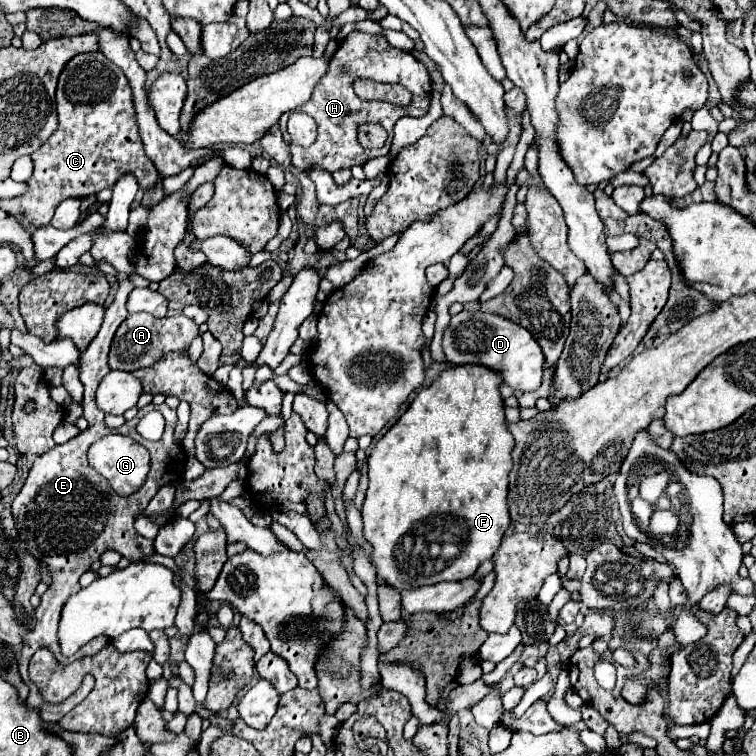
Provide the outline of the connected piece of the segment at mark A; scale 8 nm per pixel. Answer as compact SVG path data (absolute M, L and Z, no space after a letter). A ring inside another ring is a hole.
M135 313L129 315L117 329L115 339L111 343L109 353L109 367L111 369L123 369L123 371L135 371L145 369L157 363L161 355L167 355L169 351L185 351L195 337L199 337L199 327L195 321L187 319L185 315L171 315L157 319L149 313Z

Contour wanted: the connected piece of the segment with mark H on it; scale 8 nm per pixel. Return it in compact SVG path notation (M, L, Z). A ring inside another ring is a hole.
M353 31L347 35L345 43L339 45L337 55L333 57L333 63L329 67L329 73L319 81L319 85L313 91L313 99L299 107L299 111L315 119L317 139L309 147L291 145L291 163L299 169L325 169L329 173L335 173L339 169L363 165L371 157L387 155L393 139L393 125L397 123L397 119L403 115L423 117L429 111L429 101L431 101L431 79L425 65L413 59L411 53L391 47L383 35L367 35ZM357 77L369 77L381 83L401 83L413 93L411 103L405 107L387 101L371 101L371 123L379 123L387 131L387 143L383 145L383 149L377 151L363 147L357 139L359 125L369 123L369 101L363 101L353 93L353 79Z

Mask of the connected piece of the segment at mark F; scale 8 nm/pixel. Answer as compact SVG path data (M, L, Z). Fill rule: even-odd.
M465 365L465 367L447 367L439 373L439 377L425 389L421 389L417 393L417 397L413 399L413 403L409 405L409 409L399 417L399 421L375 443L371 455L369 455L369 489L367 489L367 497L361 509L363 515L363 523L365 523L365 539L373 545L373 565L377 567L377 575L379 579L383 579L385 583L393 585L393 587L401 587L401 589L413 589L419 585L433 585L439 581L461 581L461 579L469 579L475 569L493 557L493 553L497 551L497 547L501 545L503 533L509 527L509 509L507 509L507 485L509 485L509 471L511 471L511 451L513 451L513 437L509 435L507 429L507 419L505 419L505 403L503 397L499 393L503 379L501 375L497 375L497 371L489 371L489 367L481 367L481 365ZM423 535L427 541L427 547L431 549L431 557L429 559L421 559L413 555L413 547L415 547L415 537ZM447 545L455 545L457 553L455 555L445 555Z

